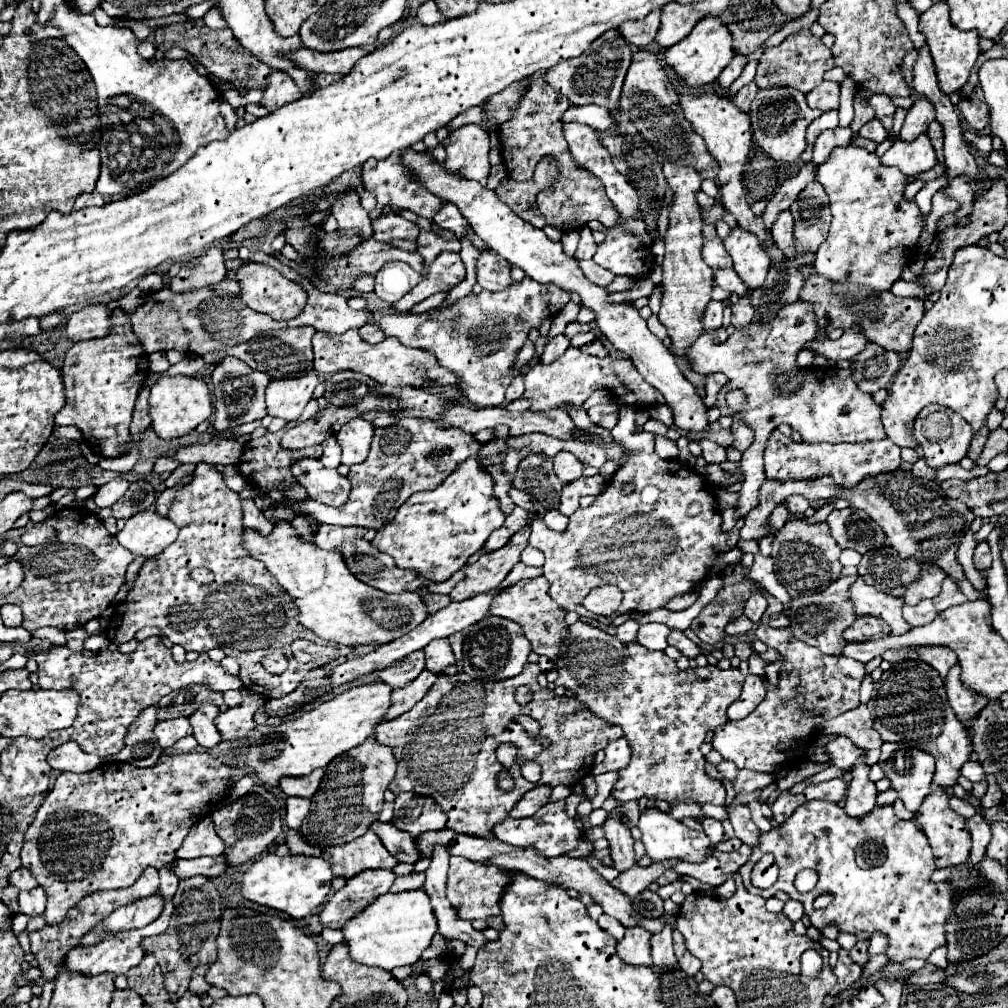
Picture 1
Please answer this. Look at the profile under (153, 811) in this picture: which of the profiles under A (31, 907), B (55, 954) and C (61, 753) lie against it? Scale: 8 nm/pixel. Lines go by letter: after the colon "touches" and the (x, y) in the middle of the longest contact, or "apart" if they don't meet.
A: touches (44, 896)
B: touches (122, 887)
C: touches (81, 772)

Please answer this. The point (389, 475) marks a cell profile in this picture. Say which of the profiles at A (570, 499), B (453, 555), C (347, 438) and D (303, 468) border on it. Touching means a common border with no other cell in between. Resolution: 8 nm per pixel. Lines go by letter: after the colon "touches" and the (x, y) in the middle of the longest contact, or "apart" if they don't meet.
A: apart
B: touches (426, 490)
C: touches (368, 451)
D: touches (333, 506)

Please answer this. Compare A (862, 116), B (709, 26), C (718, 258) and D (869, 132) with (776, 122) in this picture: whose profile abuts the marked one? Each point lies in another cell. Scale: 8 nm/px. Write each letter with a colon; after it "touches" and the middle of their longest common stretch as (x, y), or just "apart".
A: apart
B: apart
C: apart
D: apart

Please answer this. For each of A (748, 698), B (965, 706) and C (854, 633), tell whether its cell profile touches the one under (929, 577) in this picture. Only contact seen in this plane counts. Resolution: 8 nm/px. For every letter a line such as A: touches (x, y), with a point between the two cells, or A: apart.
A: apart
B: apart
C: apart

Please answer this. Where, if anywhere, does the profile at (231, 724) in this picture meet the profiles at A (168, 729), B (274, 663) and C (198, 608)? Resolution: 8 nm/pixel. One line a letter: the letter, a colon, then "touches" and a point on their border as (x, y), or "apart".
A: apart
B: apart
C: touches (254, 692)

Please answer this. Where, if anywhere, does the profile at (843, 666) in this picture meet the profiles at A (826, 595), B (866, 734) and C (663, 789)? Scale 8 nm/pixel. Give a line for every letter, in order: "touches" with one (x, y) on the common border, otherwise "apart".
A: touches (812, 645)
B: touches (837, 715)
C: touches (720, 725)

